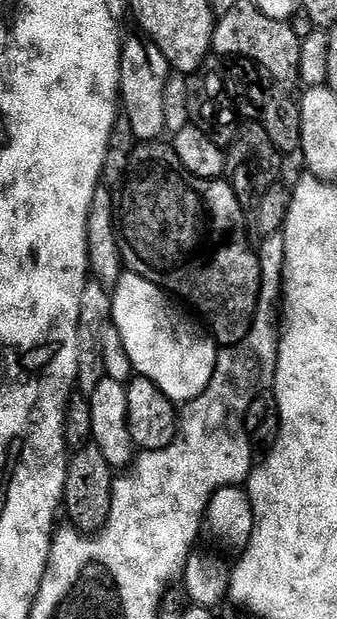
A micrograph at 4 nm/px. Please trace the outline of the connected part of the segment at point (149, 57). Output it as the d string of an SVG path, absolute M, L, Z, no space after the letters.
M137 35L130 39L128 36L121 45L119 103L123 108L124 119L131 125L134 140L151 143L160 140L167 131L164 119L164 89L171 68L163 53L149 38Z

